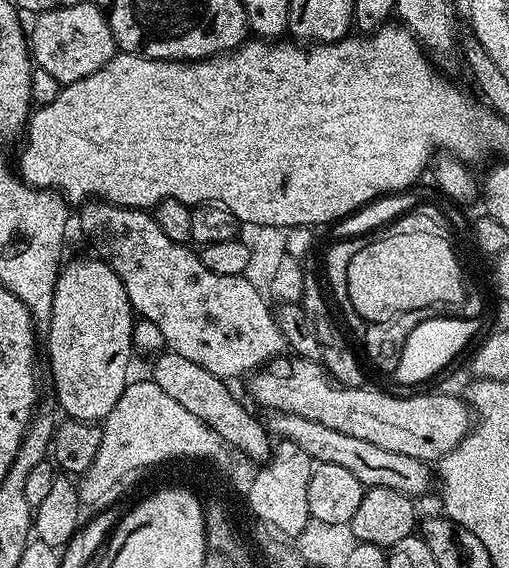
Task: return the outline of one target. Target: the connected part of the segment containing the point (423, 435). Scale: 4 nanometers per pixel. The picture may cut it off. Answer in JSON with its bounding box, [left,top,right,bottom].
[248,355,474,463]

